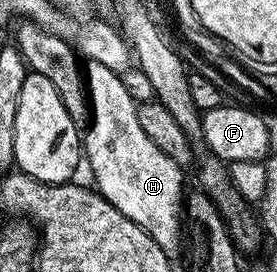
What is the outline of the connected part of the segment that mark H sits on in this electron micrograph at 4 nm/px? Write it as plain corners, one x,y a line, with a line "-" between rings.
90,61
85,68
89,93
89,127
85,132
85,164
95,175
94,187
125,218
137,222
169,254
179,248
181,217
185,212
184,169
169,154
153,146
137,122
137,102
123,84
120,73

